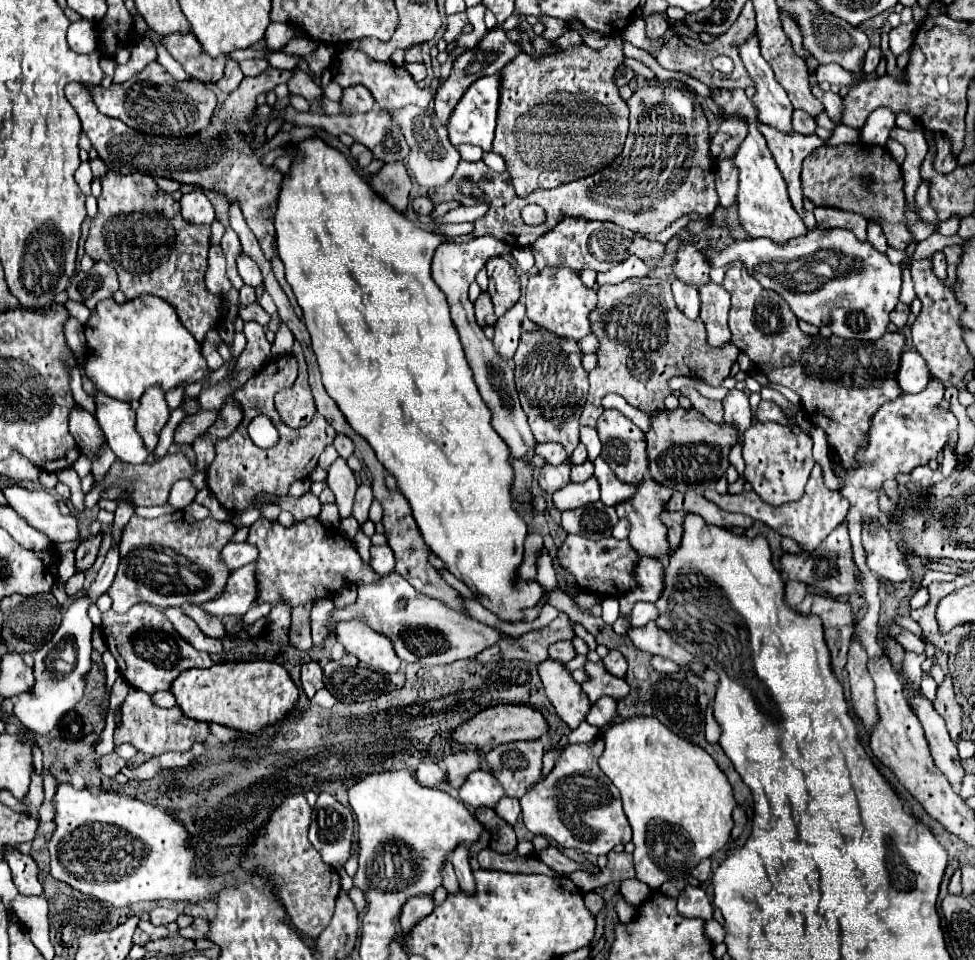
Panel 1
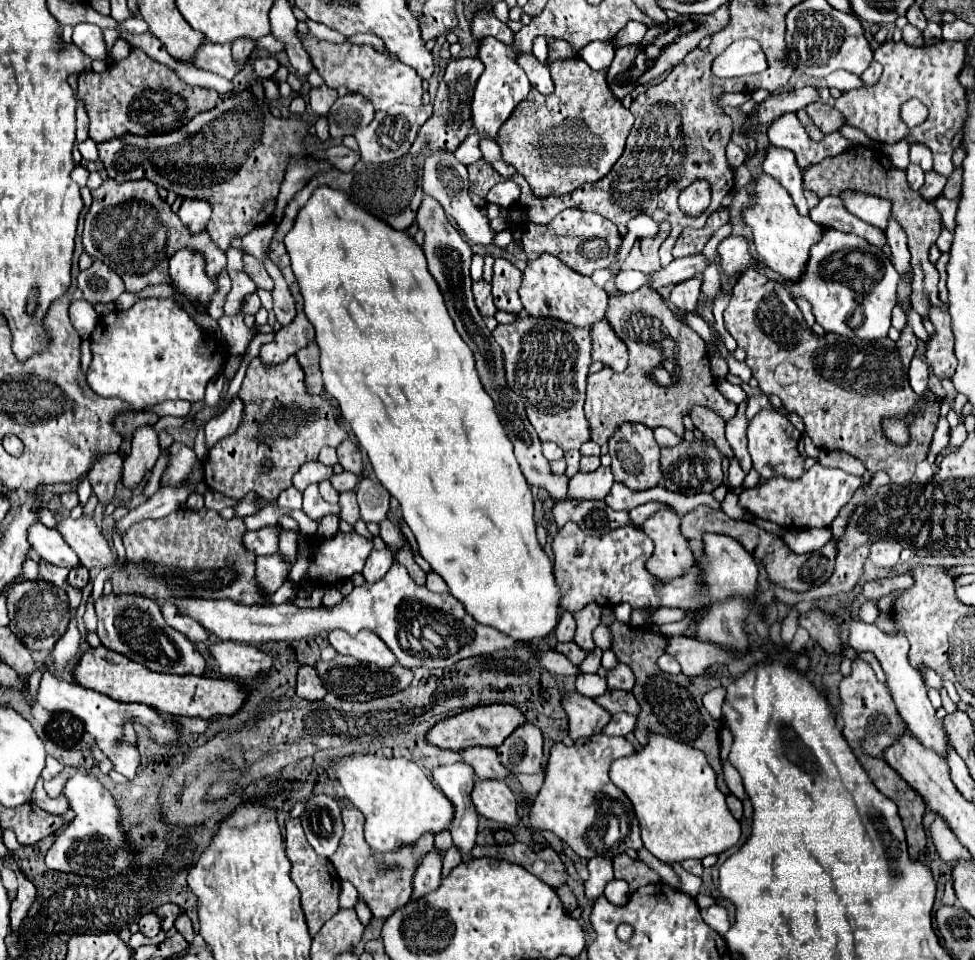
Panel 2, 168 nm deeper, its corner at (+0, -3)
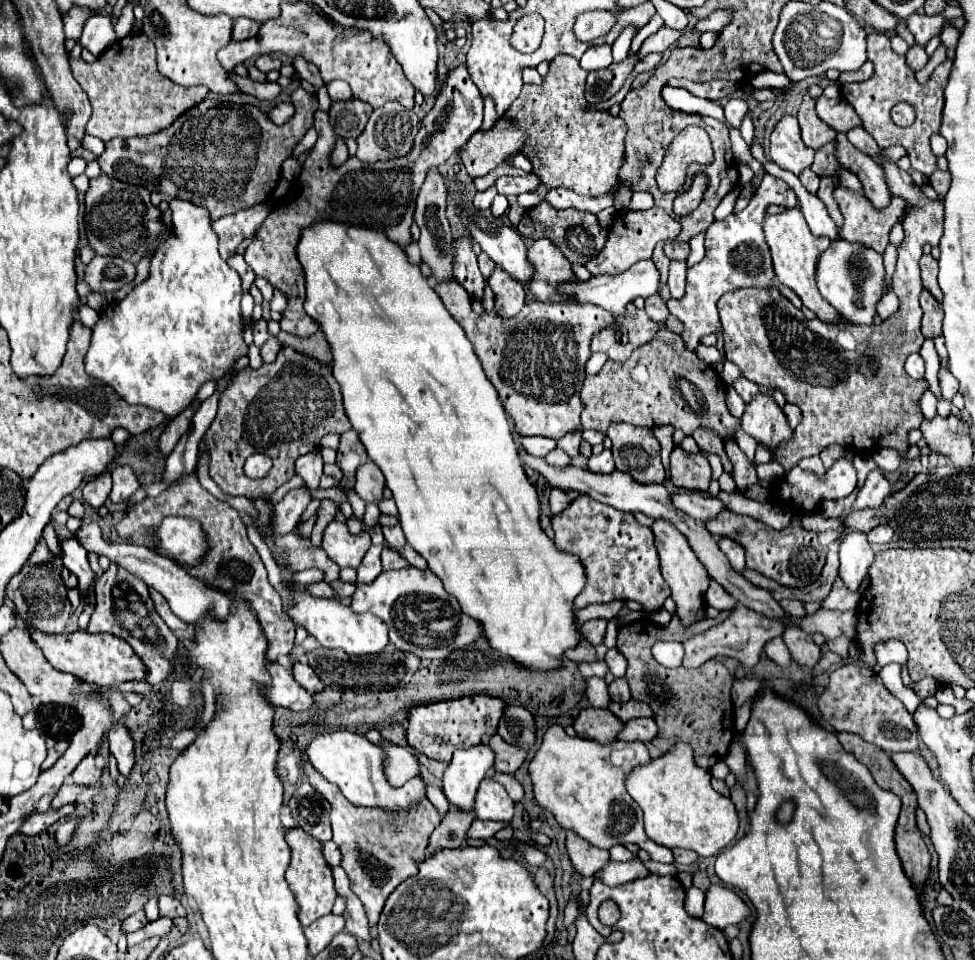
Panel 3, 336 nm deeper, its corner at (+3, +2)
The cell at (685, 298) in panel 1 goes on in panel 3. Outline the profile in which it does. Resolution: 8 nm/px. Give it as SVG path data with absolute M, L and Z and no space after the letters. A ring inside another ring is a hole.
M671 260L669 280L667 280L667 286L671 288L671 298L683 298L683 294L685 294L685 272L687 272L687 264L683 260Z

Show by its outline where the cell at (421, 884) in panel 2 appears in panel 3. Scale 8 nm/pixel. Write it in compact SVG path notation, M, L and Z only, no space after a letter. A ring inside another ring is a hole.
M455 806L443 816L441 824L435 828L435 832L429 838L429 854L435 854L435 850L441 848L459 848L465 842L465 834L473 822L473 812L463 812Z

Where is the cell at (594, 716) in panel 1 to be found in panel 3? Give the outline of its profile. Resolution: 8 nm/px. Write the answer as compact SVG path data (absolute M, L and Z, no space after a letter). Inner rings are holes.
M635 718L631 722L625 722L625 728L619 734L619 740L651 742L655 736L657 736L657 724L653 718Z

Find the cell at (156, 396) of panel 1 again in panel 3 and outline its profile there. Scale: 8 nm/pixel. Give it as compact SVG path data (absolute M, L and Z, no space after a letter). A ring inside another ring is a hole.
M117 466L111 476L113 476L113 490L109 498L113 504L131 498L131 494L139 488L139 480L129 466Z

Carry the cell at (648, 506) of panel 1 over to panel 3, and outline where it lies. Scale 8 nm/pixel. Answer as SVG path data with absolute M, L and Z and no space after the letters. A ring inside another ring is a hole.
M655 520L651 530L655 532L655 546L657 546L659 558L661 558L661 574L667 580L667 584L671 588L671 598L677 606L675 616L683 622L683 626L691 626L701 620L703 610L705 610L703 596L705 596L705 592L709 588L709 580L711 580L707 574L707 568L699 562L699 558L689 548L689 542L683 538L683 534L679 534L679 530L675 530L675 526L671 526L665 520Z

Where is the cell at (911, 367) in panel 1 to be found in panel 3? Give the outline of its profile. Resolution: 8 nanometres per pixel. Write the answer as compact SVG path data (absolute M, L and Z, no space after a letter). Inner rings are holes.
M911 354L905 360L905 372L913 378L913 380L921 380L925 374L925 362L921 358L921 354Z

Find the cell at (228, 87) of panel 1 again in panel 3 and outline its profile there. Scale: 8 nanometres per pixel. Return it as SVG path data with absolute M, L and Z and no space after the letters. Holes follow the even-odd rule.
M237 18L233 24L233 40L247 40L253 38L259 30L259 22L249 20L249 18Z

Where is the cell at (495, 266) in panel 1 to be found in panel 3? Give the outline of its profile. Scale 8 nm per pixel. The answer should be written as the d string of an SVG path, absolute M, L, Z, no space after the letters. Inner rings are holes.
M495 266L487 282L495 294L495 314L501 318L511 318L519 314L525 304L523 286L519 286L519 282L505 274L505 270L499 270L499 266Z

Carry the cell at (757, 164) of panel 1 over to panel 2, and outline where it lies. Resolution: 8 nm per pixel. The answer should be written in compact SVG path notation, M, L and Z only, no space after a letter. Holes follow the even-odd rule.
M740 165L734 171L734 187L748 189L750 203L742 209L742 221L752 229L754 245L762 261L770 269L778 271L784 279L796 281L802 275L802 267L806 265L810 247L822 237L822 227L818 227L810 217L798 215L788 191L766 173L754 175L748 165Z

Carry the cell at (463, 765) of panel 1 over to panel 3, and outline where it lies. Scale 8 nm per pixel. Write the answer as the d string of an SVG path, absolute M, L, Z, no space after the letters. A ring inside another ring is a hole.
M495 734L487 744L495 750L495 766L493 766L495 772L513 774L513 772L523 764L523 760L525 760L527 754L529 754L527 748L513 746L513 744L505 742L499 734Z

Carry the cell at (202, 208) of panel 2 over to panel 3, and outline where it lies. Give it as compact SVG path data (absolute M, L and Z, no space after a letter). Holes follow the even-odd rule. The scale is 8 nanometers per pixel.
M169 200L169 208L171 208L171 220L173 220L171 236L155 250L155 254L151 258L151 266L149 266L149 276L141 284L137 284L121 302L117 302L115 306L105 308L105 312L99 314L99 320L93 326L91 346L89 346L87 356L85 356L85 370L87 370L87 374L91 374L91 376L107 382L111 388L115 388L115 392L119 392L119 396L125 402L141 404L141 406L147 406L151 410L159 410L165 416L177 416L179 412L183 412L195 400L199 388L207 380L223 378L223 374L233 366L233 362L237 362L239 358L243 358L247 354L247 344L243 342L243 318L241 318L241 306L239 306L241 304L241 278L219 256L219 248L217 248L219 238L217 238L215 230L211 228L211 218L207 214L207 208L195 206L195 204L185 202L185 200Z

